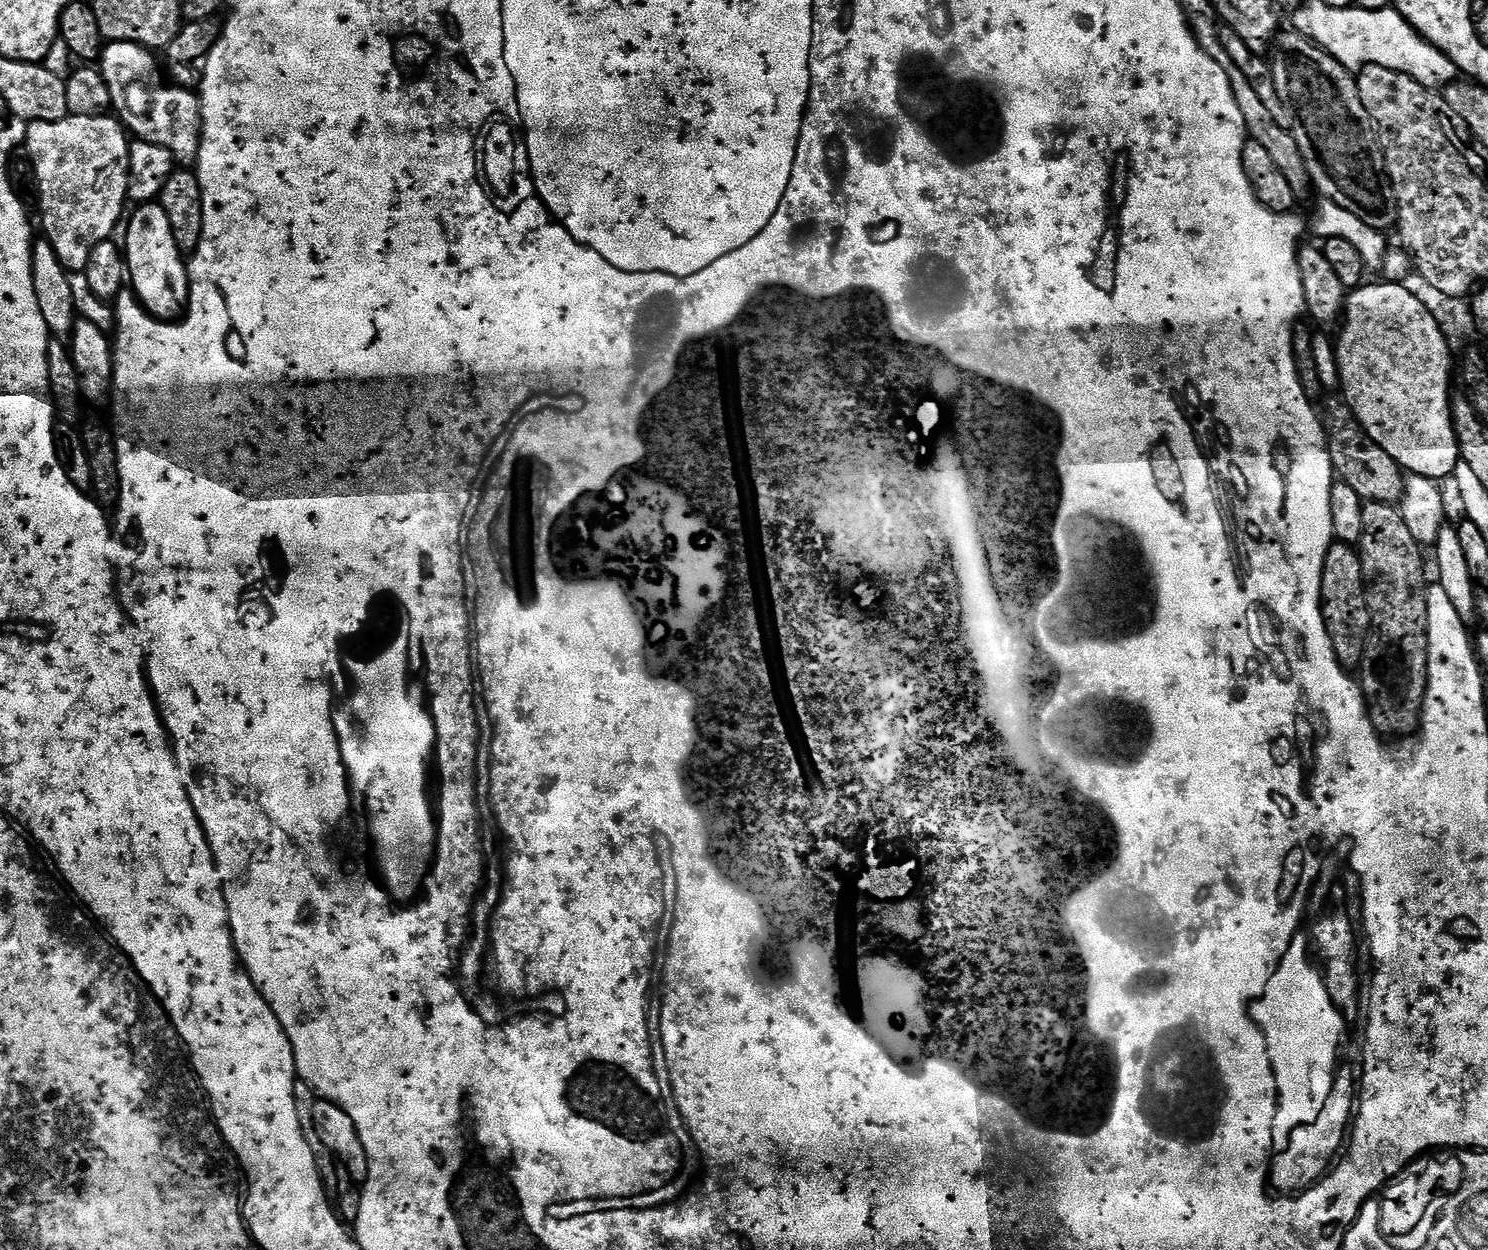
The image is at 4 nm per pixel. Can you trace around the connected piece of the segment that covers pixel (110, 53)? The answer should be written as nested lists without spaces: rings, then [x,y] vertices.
[[[113,40],[103,45],[98,69],[109,87],[115,115],[125,129],[137,140],[165,147],[181,165],[191,165],[200,150],[199,95],[191,87],[166,82],[159,76],[162,68],[157,57],[152,56],[151,48]]]

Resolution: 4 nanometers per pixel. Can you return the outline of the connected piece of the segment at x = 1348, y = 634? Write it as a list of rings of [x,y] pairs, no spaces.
[[[1333,542],[1326,554],[1326,562],[1322,566],[1322,590],[1320,591],[1320,609],[1326,626],[1326,634],[1330,638],[1330,646],[1334,648],[1334,654],[1338,662],[1346,670],[1356,670],[1360,667],[1360,659],[1366,650],[1366,638],[1372,625],[1368,599],[1364,596],[1364,575],[1362,574],[1362,562],[1359,551],[1351,544]]]

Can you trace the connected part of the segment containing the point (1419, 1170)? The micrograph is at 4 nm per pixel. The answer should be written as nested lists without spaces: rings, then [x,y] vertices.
[[[1431,1145],[1429,1148],[1419,1149],[1414,1153],[1413,1160],[1394,1172],[1394,1186],[1386,1194],[1382,1210],[1382,1224],[1386,1232],[1404,1232],[1412,1228],[1436,1194],[1454,1190],[1462,1184],[1464,1171],[1461,1162],[1454,1160],[1454,1149],[1454,1146],[1449,1145]]]

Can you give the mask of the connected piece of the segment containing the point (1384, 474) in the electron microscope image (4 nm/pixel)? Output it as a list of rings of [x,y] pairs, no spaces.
[[[1337,402],[1322,412],[1324,434],[1328,437],[1328,453],[1332,471],[1347,483],[1364,502],[1395,505],[1404,492],[1405,473],[1396,465],[1394,458],[1374,443],[1362,430],[1355,416],[1343,402]]]

